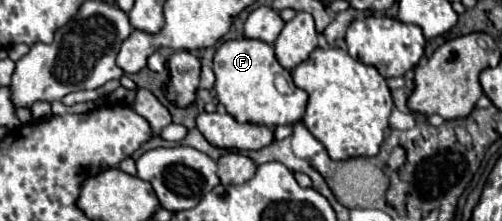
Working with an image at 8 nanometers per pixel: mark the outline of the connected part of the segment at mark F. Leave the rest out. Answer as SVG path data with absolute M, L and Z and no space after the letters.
M255 39L225 41L215 53L213 71L217 77L217 101L239 123L255 123L265 127L295 125L305 113L307 93L297 88L290 72L277 63L273 45Z

